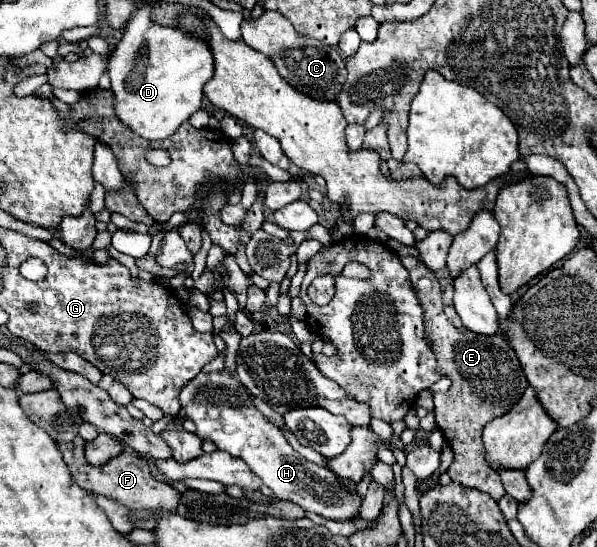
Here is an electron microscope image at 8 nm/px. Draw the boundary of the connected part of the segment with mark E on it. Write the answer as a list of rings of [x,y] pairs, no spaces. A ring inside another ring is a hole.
[[[402,257],[402,265],[410,271],[410,281],[420,297],[424,309],[424,327],[426,333],[434,339],[438,371],[452,379],[452,387],[446,393],[434,395],[438,429],[444,433],[456,455],[454,463],[448,469],[448,475],[452,477],[452,481],[464,487],[480,489],[498,501],[506,491],[502,489],[498,473],[486,465],[482,429],[488,421],[508,413],[516,405],[516,401],[528,387],[528,379],[524,377],[514,349],[508,345],[506,339],[502,339],[502,335],[478,335],[464,329],[456,329],[452,325],[452,321],[444,315],[442,309],[440,281],[420,259]]]

